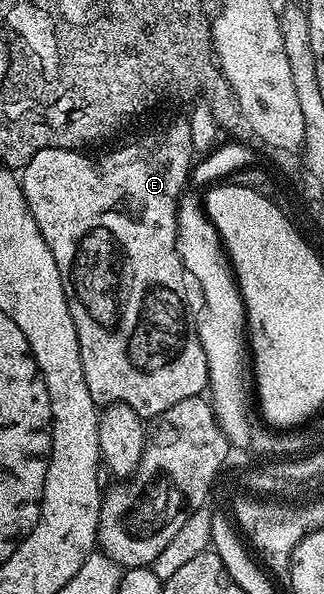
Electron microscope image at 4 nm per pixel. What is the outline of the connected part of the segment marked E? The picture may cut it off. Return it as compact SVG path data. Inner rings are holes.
M186 118L175 120L156 132L140 138L136 144L127 144L100 160L91 156L82 156L82 151L73 148L46 148L37 150L31 161L21 169L21 183L25 202L41 230L41 238L49 246L53 254L53 262L57 262L57 270L61 274L61 282L65 290L65 298L69 306L69 314L73 318L73 326L77 330L79 339L79 353L81 354L81 370L85 374L85 386L89 386L89 394L97 406L108 404L124 404L132 408L138 416L144 418L158 418L169 406L177 406L177 402L185 402L185 398L203 396L208 391L207 359L205 350L199 341L199 330L196 317L191 317L187 309L187 284L189 273L179 257L177 233L179 231L179 197L183 195L192 175L193 159L196 155L193 138L189 136L189 122Z

